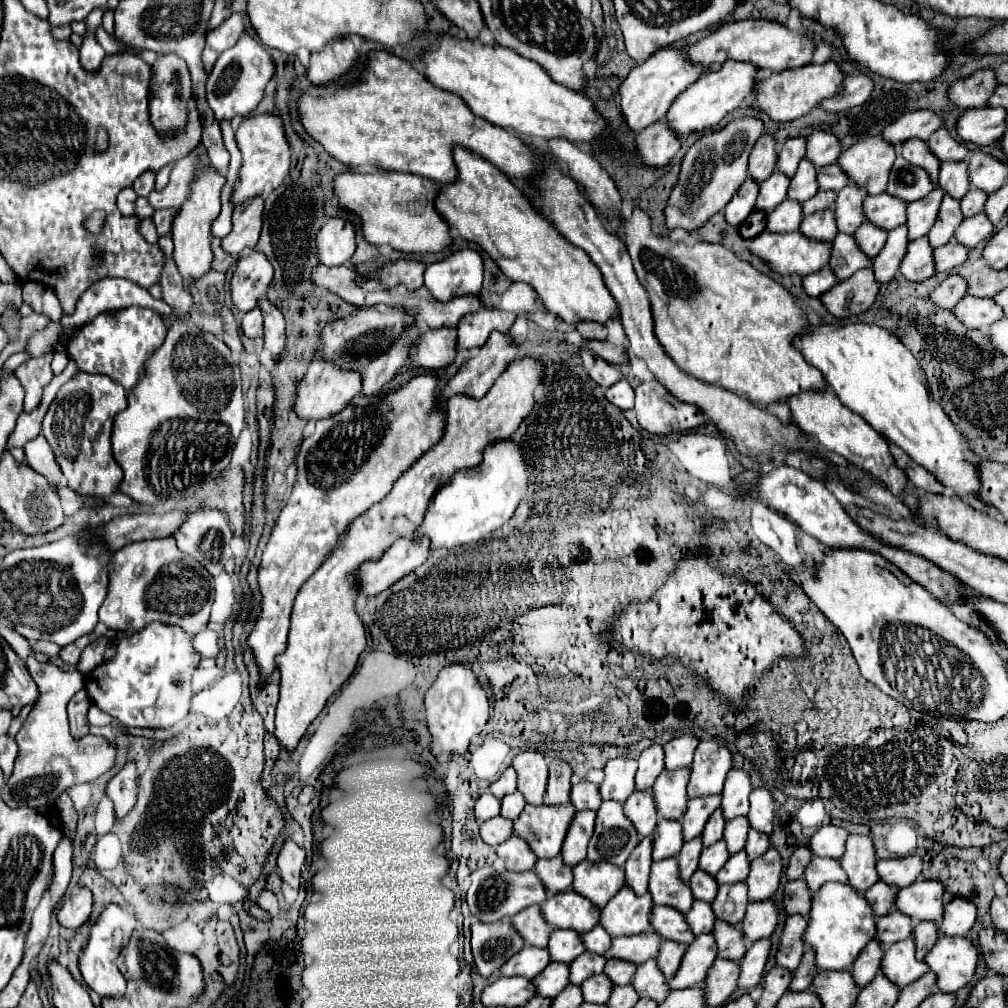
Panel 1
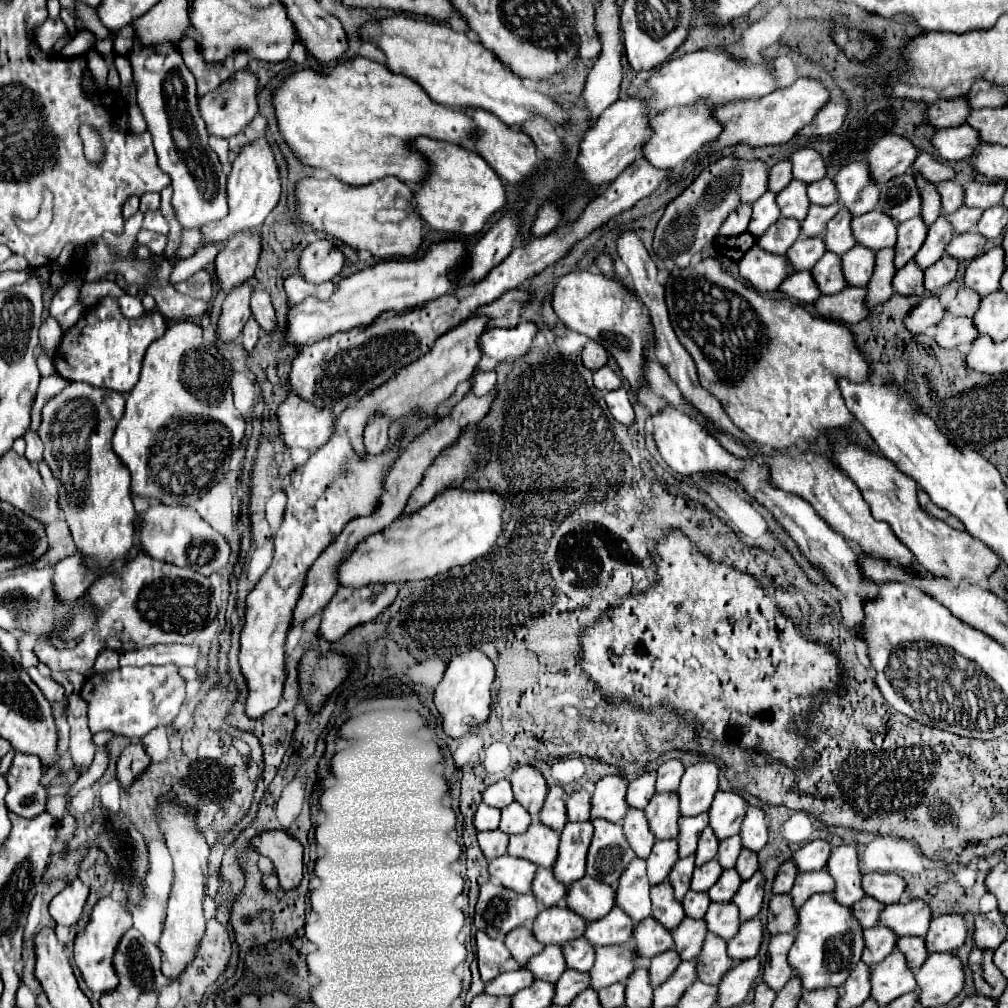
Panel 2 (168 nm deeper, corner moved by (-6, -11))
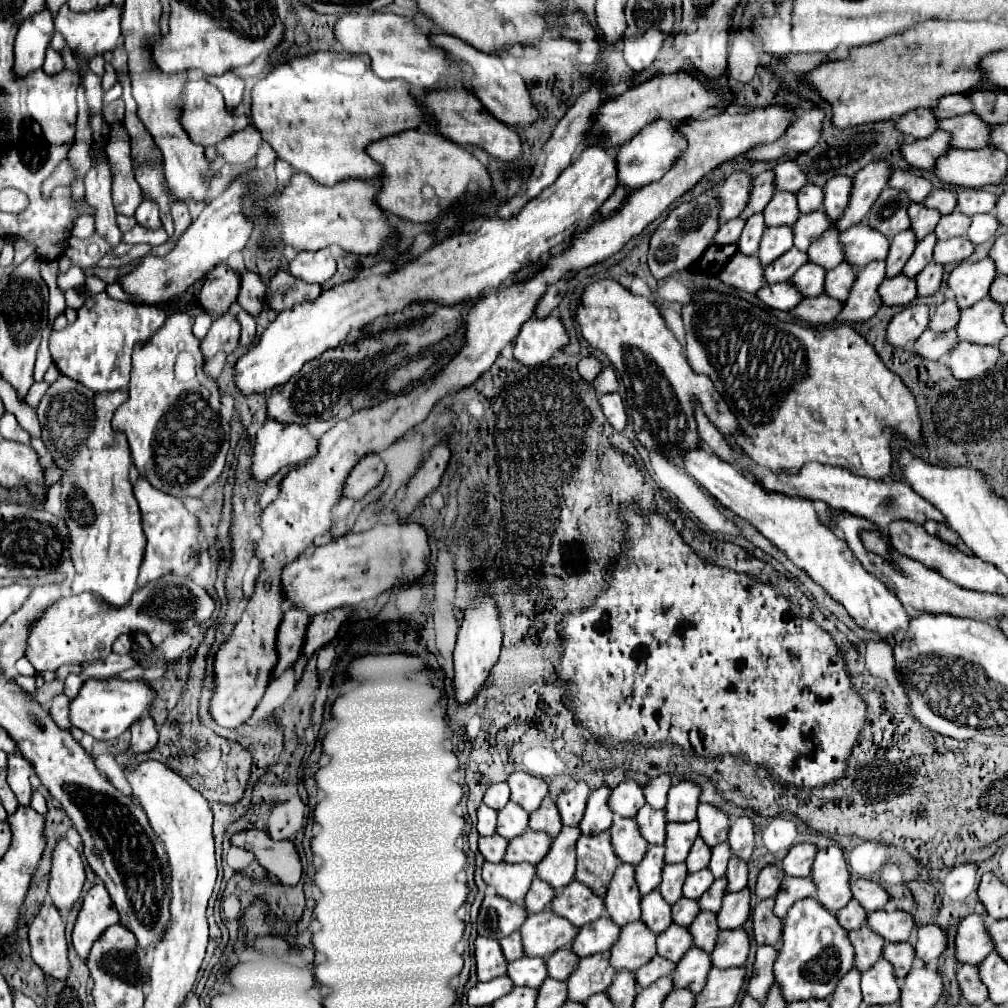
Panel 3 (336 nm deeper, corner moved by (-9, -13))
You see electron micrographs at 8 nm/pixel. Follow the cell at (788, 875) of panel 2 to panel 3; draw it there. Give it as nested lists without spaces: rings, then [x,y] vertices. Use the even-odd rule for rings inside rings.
[[[771,864],[771,866],[765,866],[759,876],[757,876],[757,886],[755,886],[755,896],[757,898],[771,898],[779,892],[781,888],[781,882],[783,882],[785,874],[781,872],[779,866]]]

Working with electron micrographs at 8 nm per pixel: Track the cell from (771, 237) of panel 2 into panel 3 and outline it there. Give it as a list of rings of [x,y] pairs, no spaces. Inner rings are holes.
[[[773,226],[763,232],[763,240],[759,246],[757,258],[763,266],[771,264],[783,252],[793,248],[793,228],[791,226]]]

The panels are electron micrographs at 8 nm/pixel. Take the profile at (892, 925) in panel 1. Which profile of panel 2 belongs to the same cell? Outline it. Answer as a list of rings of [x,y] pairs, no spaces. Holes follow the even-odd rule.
[[[874,926],[870,930],[864,930],[864,940],[866,940],[866,948],[864,948],[862,960],[868,966],[876,966],[896,948],[898,938],[886,926]]]

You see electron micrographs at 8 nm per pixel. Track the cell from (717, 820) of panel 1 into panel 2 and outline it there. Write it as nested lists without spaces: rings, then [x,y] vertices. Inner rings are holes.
[[[708,826],[700,840],[698,840],[698,850],[696,850],[696,866],[702,866],[706,862],[710,862],[712,858],[716,858],[716,850],[718,850],[718,838],[716,834],[712,834],[712,828]]]

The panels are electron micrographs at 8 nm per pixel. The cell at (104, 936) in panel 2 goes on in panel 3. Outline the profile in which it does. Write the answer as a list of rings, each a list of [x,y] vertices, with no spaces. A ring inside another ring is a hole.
[[[97,882],[83,898],[79,916],[73,926],[73,946],[77,954],[85,960],[93,942],[107,930],[111,924],[119,922],[119,914],[111,904],[111,898],[101,882]]]

